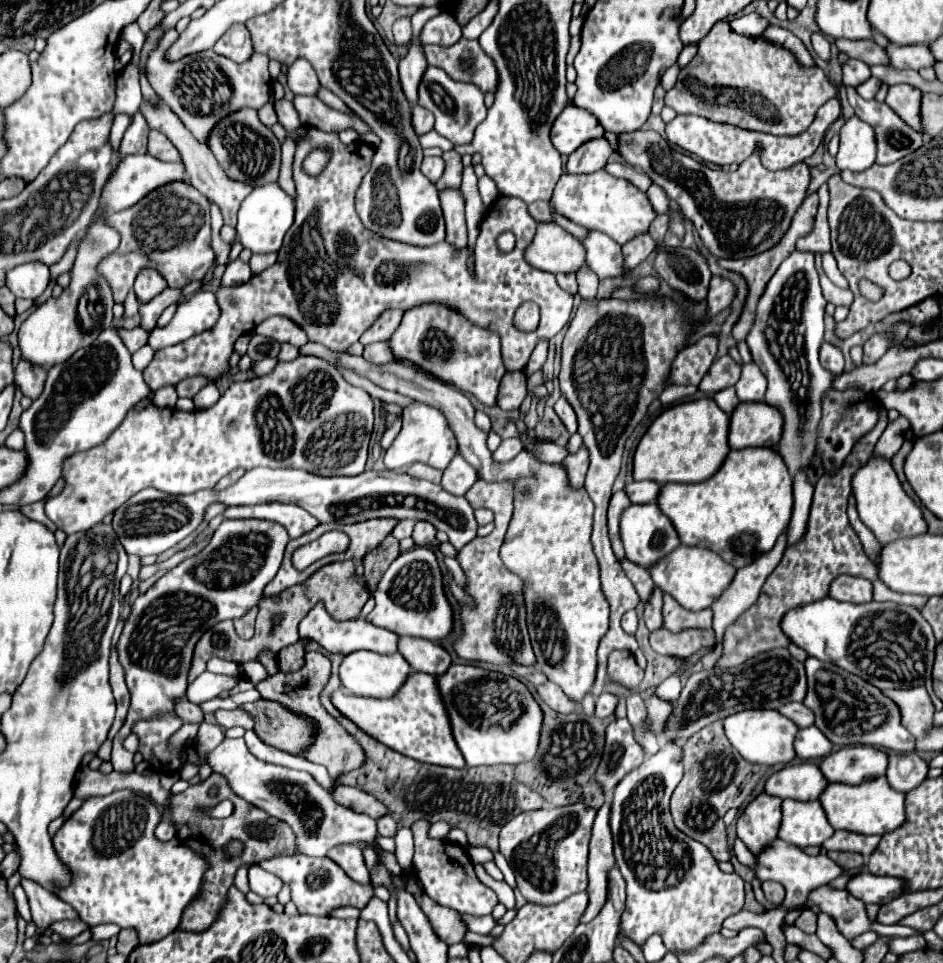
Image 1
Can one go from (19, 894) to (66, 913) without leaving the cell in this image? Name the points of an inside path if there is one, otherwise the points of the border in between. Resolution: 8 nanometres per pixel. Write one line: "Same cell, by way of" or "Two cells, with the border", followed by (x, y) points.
Two cells, with the border (21, 883), (23, 888), (25, 889), (25, 892), (27, 893), (27, 898), (29, 899), (29, 906), (31, 907), (31, 916), (33, 919)

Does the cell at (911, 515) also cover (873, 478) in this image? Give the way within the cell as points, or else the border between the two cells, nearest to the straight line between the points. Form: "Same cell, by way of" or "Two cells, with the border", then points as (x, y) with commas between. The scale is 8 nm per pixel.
Same cell, by way of (894, 498)

